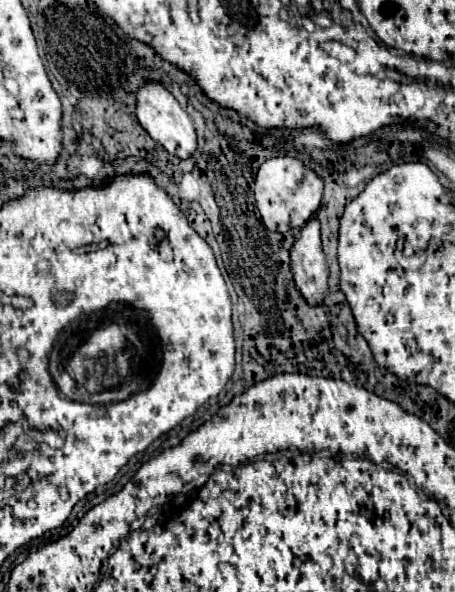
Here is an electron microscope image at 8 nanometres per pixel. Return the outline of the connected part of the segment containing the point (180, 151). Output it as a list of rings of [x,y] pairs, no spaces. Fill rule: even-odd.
[[[148,83],[148,85],[144,85],[138,91],[136,115],[138,115],[140,125],[148,131],[148,135],[156,143],[160,143],[168,153],[172,153],[172,155],[176,155],[180,159],[188,159],[196,151],[198,141],[196,141],[194,125],[192,125],[188,113],[182,111],[180,103],[174,99],[174,95],[164,85],[160,85],[160,83]]]

